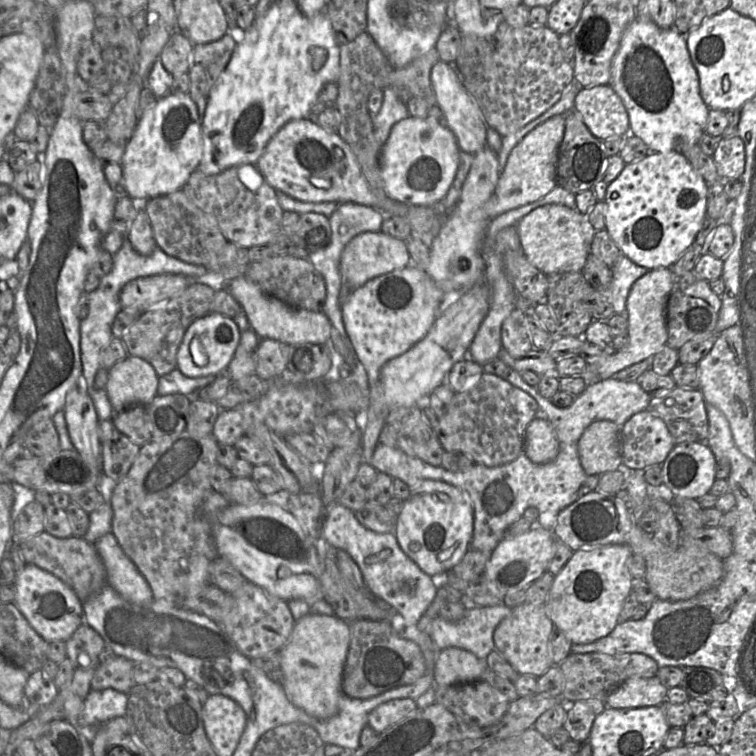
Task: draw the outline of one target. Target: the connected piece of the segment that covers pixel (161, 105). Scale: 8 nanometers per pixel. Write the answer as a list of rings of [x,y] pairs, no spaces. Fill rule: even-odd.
[[[167,94],[159,98],[138,124],[128,141],[121,162],[122,188],[132,200],[141,202],[181,190],[202,158],[202,123],[189,94]]]

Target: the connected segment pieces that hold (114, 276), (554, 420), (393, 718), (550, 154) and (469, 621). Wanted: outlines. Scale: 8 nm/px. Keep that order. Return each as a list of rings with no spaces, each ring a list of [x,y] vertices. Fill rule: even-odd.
[[[125,238],[121,249],[113,256],[113,268],[105,277],[101,278],[99,286],[88,296],[89,314],[86,319],[80,322],[80,351],[83,380],[91,396],[95,390],[94,380],[99,368],[101,368],[101,357],[110,341],[112,340],[111,327],[118,312],[122,310],[119,302],[119,295],[122,288],[130,281],[161,274],[184,275],[192,281],[197,279],[209,279],[209,273],[204,266],[186,263],[175,257],[167,255],[159,247],[149,256],[138,254],[128,239]]]
[[[621,370],[612,378],[587,386],[567,408],[556,407],[551,400],[544,398],[537,388],[533,387],[529,395],[538,403],[540,411],[537,417],[544,418],[552,424],[559,442],[557,457],[545,464],[533,463],[523,452],[514,461],[502,466],[487,467],[474,463],[463,472],[451,472],[441,466],[432,466],[398,448],[380,442],[369,464],[378,472],[405,482],[410,492],[426,479],[443,481],[460,488],[468,497],[474,513],[470,548],[493,552],[508,527],[519,520],[528,507],[538,509],[537,525],[553,532],[557,525],[558,514],[562,509],[597,489],[600,475],[587,475],[582,468],[578,454],[579,439],[584,430],[595,421],[612,421],[621,430],[630,417],[648,408],[652,397],[637,382],[642,374],[641,372],[626,373]]]
[[[409,698],[394,699],[382,703],[368,715],[367,726],[378,734],[384,732],[417,709],[415,700]]]
[[[565,114],[554,115],[527,133],[511,150],[495,189],[484,205],[491,220],[497,215],[536,201],[556,185],[558,150],[565,130]]]
[[[503,604],[491,607],[467,608],[464,616],[458,621],[447,621],[440,616],[429,624],[429,635],[440,651],[448,647],[457,647],[472,652],[478,659],[484,660],[495,649],[493,634],[498,624],[508,616],[513,608]]]

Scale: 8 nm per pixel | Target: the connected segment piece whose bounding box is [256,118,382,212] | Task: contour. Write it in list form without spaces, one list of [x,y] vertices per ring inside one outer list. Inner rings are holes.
[[[307,118],[281,127],[256,163],[263,179],[275,190],[302,202],[356,203],[382,212],[379,198],[369,188],[348,145]]]

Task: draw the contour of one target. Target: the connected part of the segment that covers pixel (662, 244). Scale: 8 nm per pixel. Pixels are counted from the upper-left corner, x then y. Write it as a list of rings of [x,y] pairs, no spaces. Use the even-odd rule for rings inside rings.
[[[677,151],[649,152],[643,159],[627,163],[620,174],[608,183],[605,202],[605,230],[635,264],[648,268],[671,268],[694,243],[707,212],[708,185],[687,158]]]

